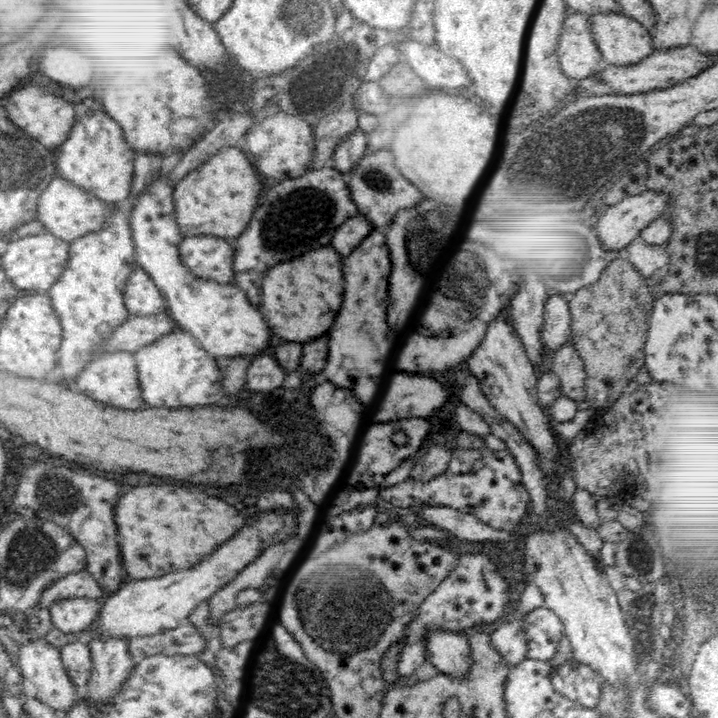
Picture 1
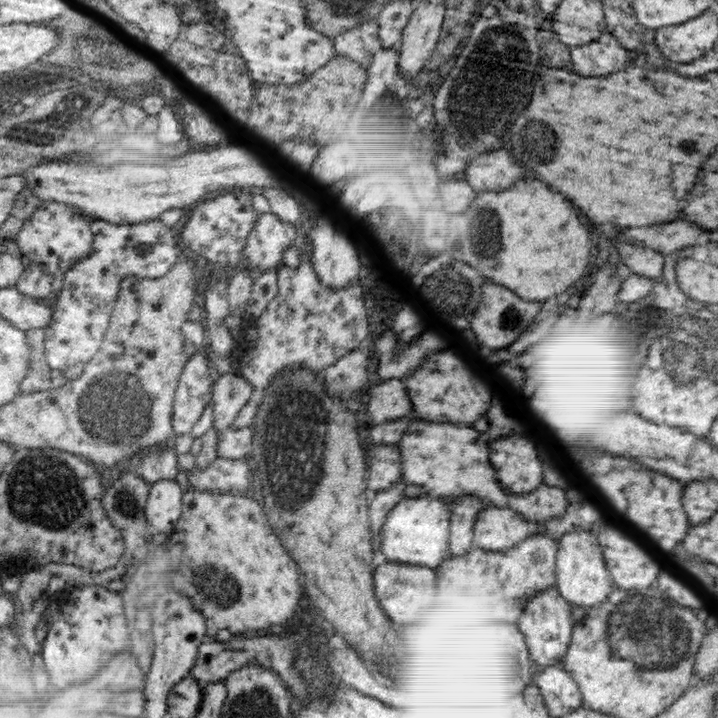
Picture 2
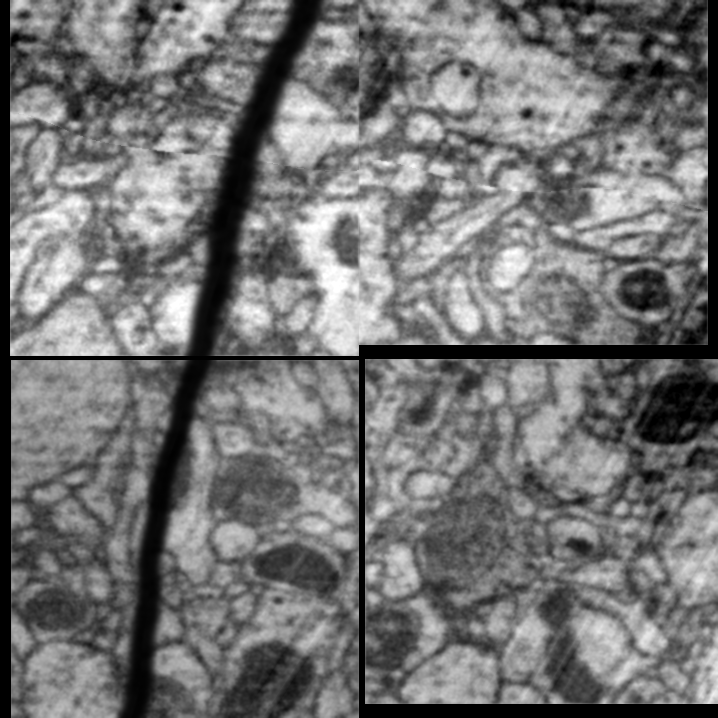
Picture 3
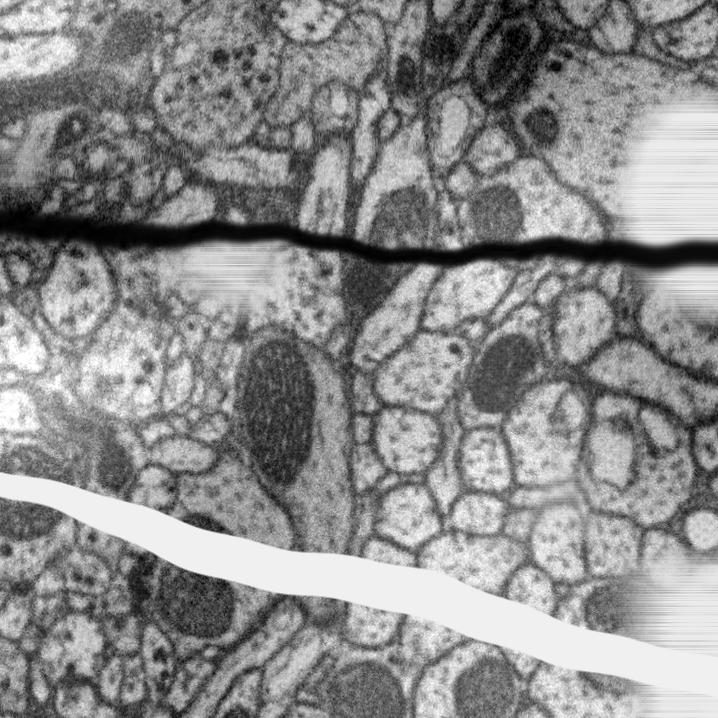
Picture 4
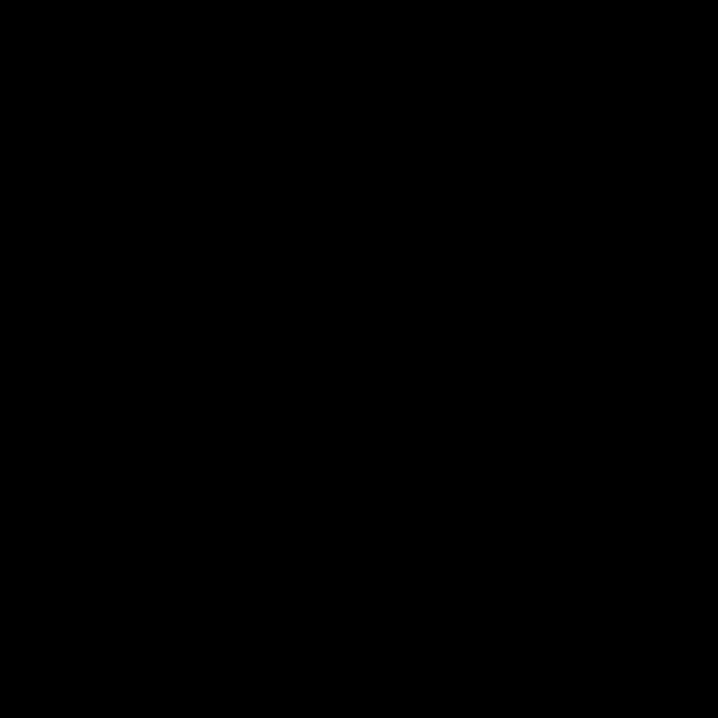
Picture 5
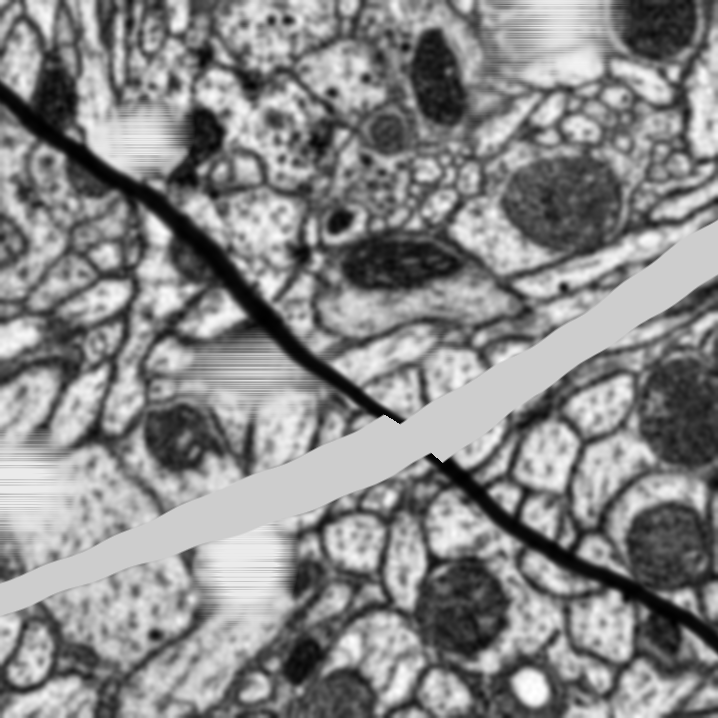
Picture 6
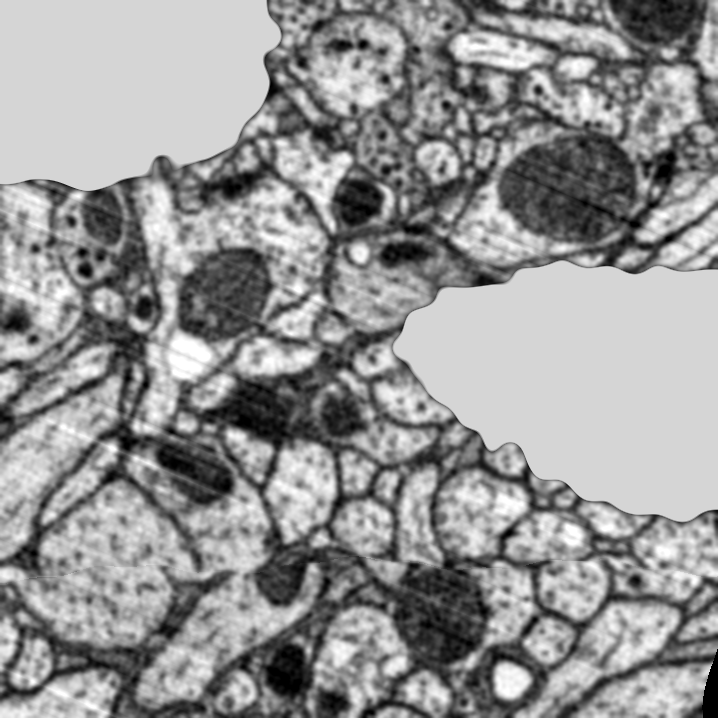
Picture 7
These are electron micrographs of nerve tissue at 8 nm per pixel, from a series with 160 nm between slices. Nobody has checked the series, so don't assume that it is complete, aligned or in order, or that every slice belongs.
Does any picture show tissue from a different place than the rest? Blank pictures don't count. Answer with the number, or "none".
3

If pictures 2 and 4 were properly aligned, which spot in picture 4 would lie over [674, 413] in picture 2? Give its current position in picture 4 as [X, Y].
[694, 348]

